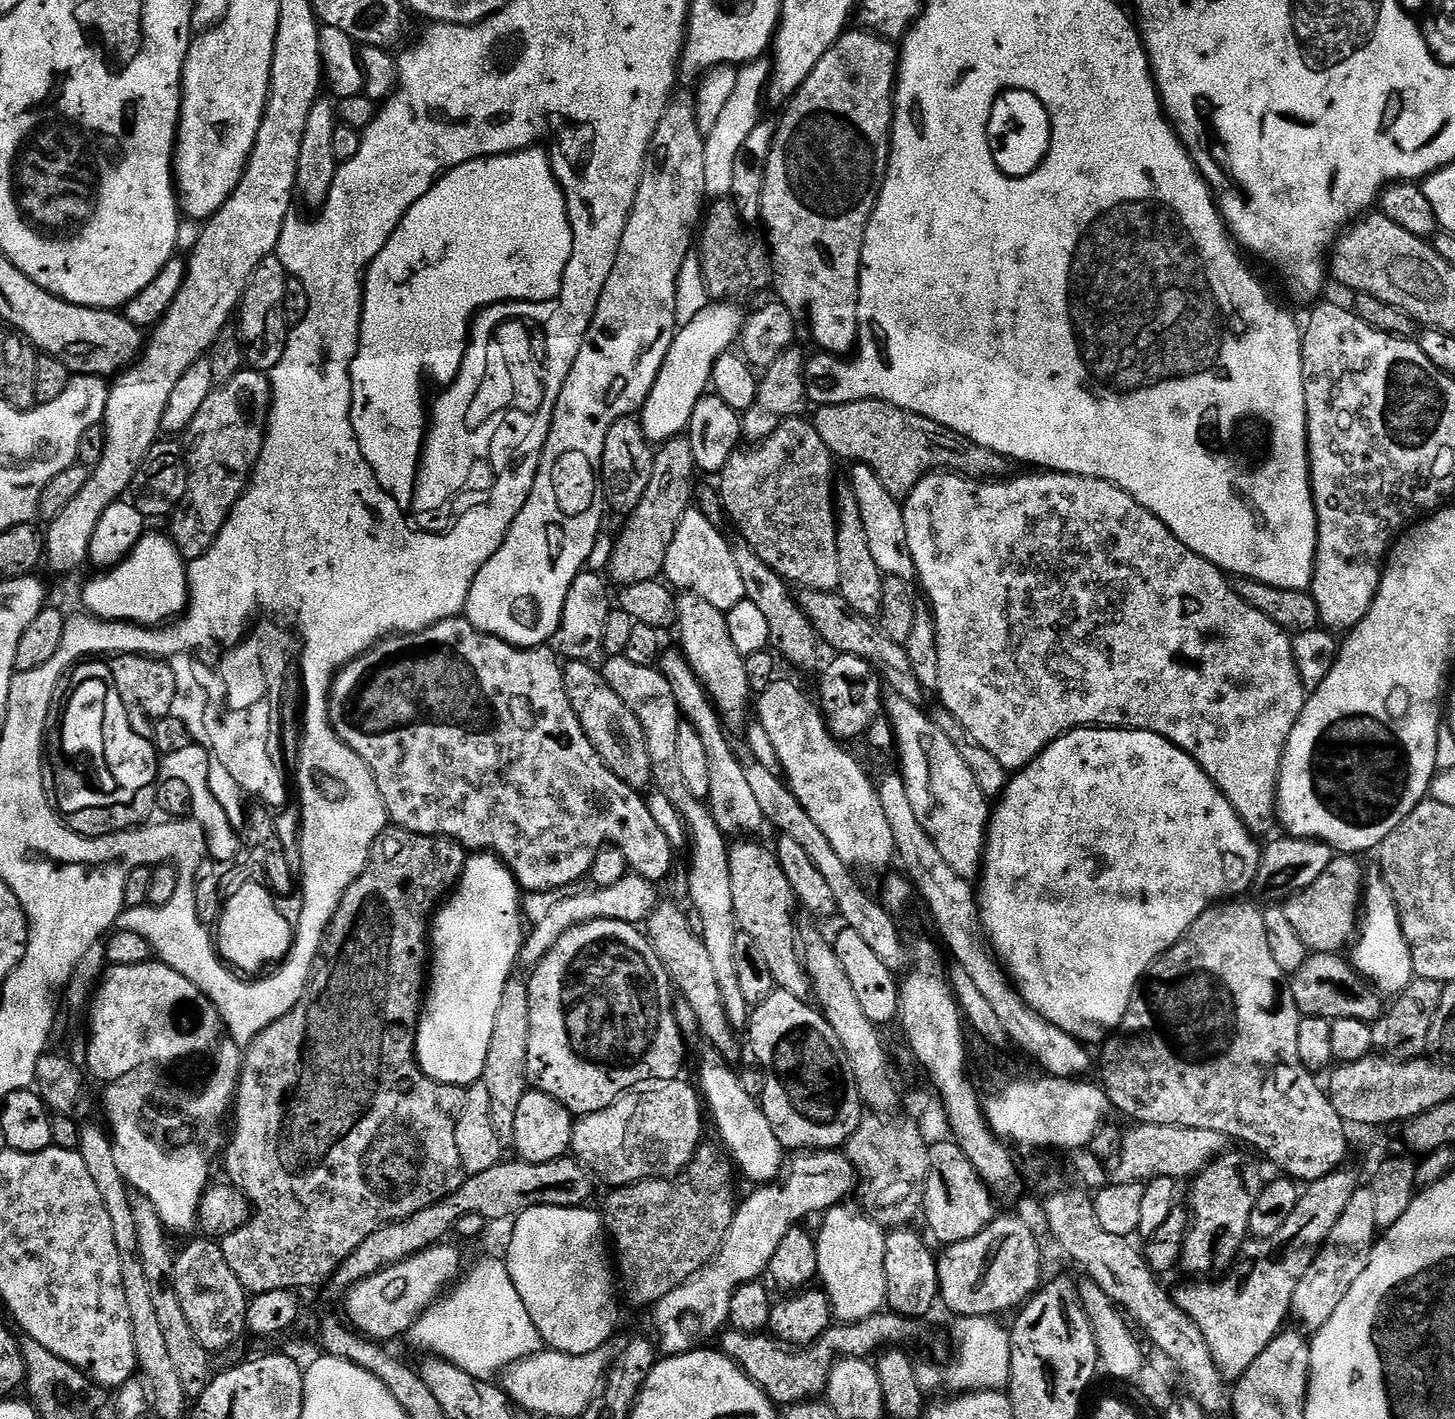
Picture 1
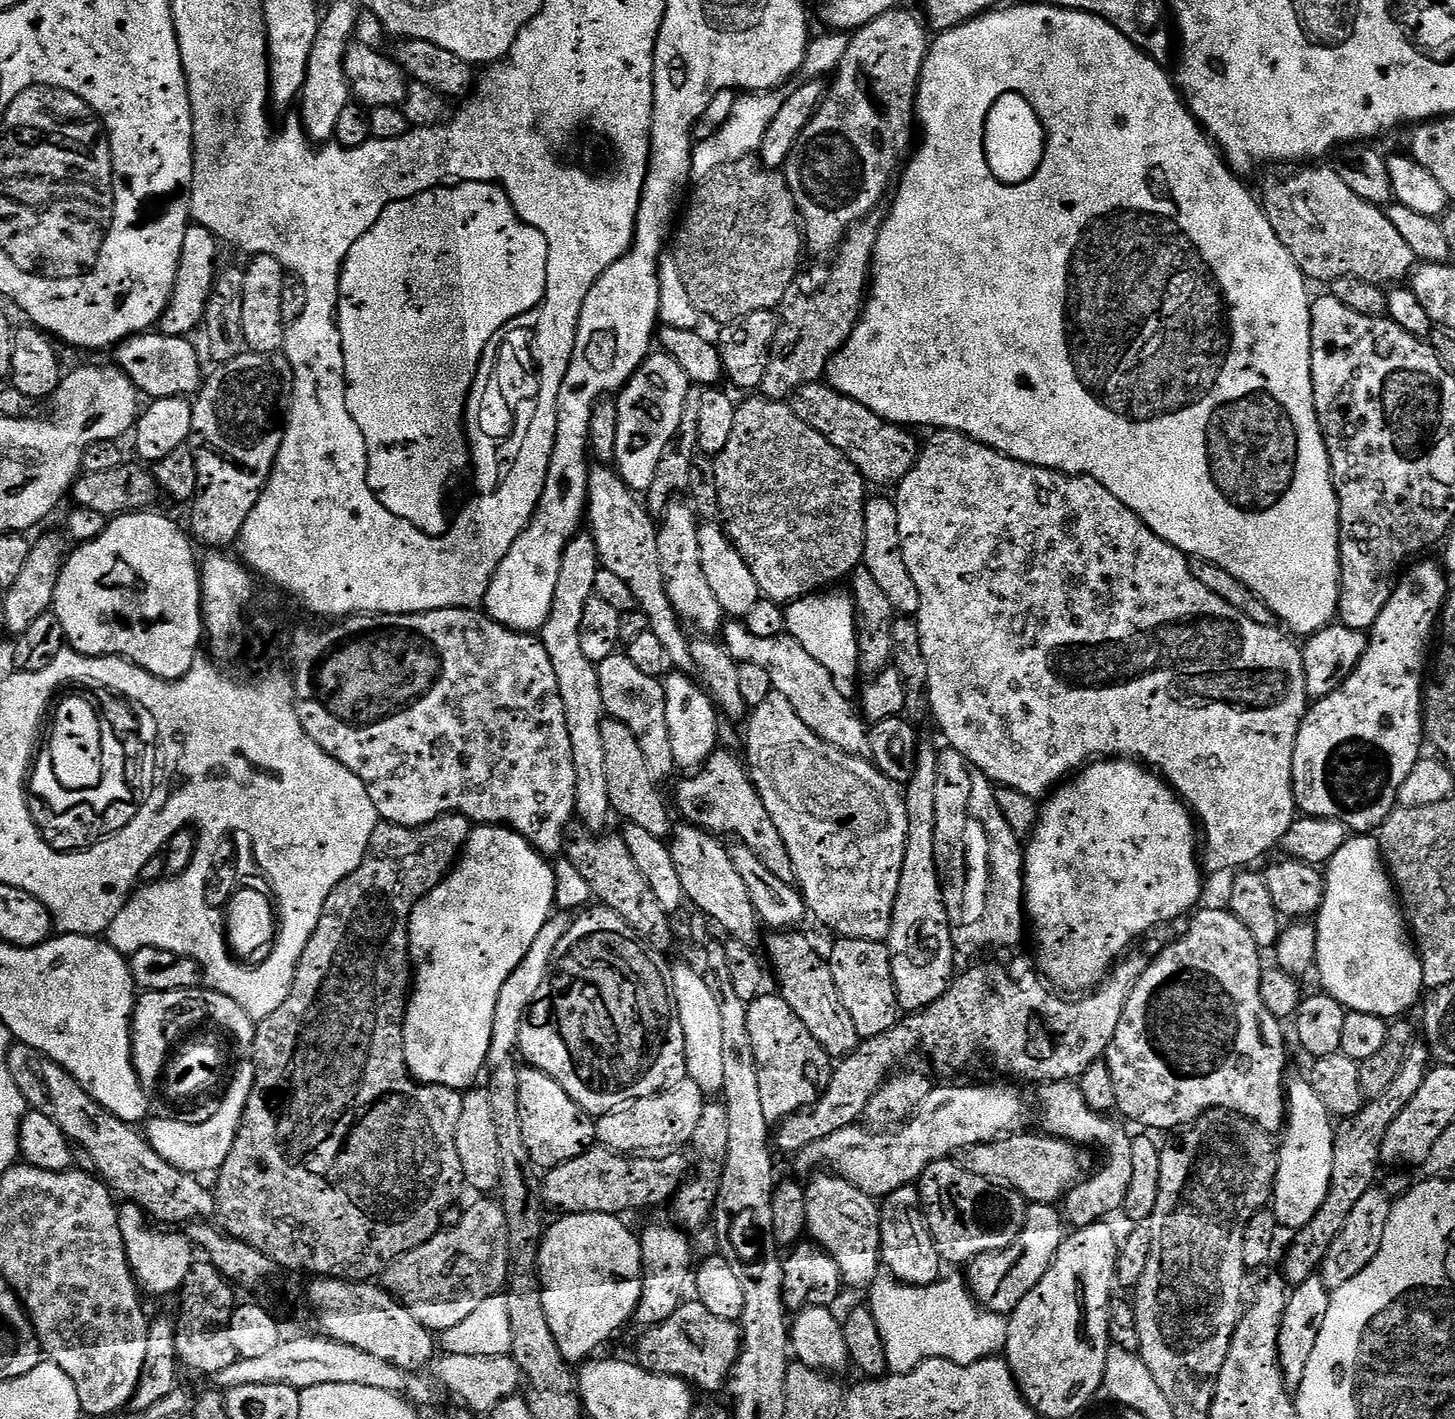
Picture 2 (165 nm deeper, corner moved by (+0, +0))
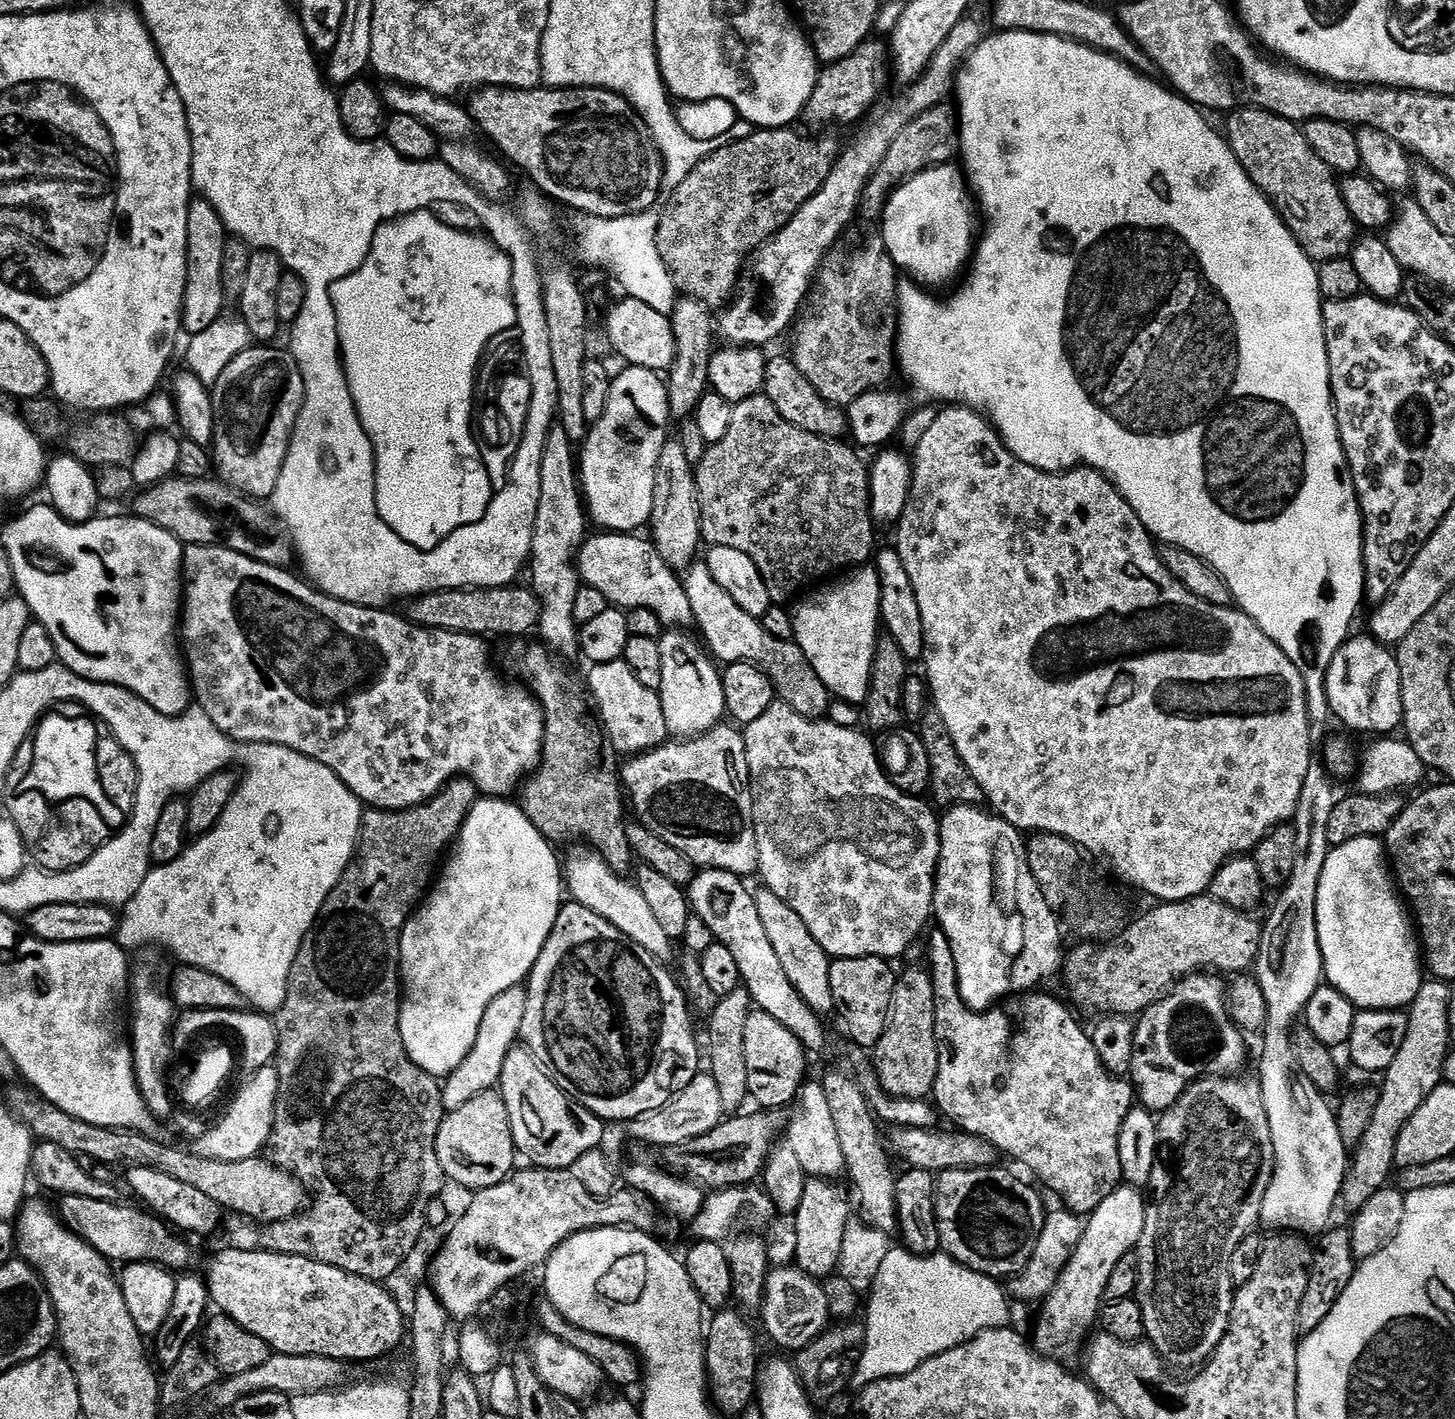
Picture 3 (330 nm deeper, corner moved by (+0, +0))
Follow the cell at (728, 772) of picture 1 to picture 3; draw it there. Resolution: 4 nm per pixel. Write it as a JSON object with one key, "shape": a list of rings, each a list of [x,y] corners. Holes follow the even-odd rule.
{"shape":[[[761,887],[759,891],[755,893],[758,914],[778,959],[782,961],[782,967],[786,969],[786,978],[790,978],[790,983],[794,990],[798,990],[806,1006],[813,1008],[817,1014],[831,1013],[836,1003],[830,990],[830,957],[824,953],[822,946],[818,946],[814,934],[806,930],[806,922],[802,922],[802,918],[798,918],[798,914],[794,914],[794,910],[778,898],[778,894],[766,887]]]}

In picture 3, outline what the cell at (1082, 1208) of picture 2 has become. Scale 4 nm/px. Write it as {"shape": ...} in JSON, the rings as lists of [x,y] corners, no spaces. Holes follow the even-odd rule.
{"shape":[[[939,930],[928,940],[928,964],[927,967],[932,973],[934,982],[934,1034],[938,1042],[938,1078],[934,1089],[934,1104],[941,1113],[944,1112],[953,1120],[955,1127],[962,1132],[969,1132],[972,1136],[986,1138],[996,1147],[997,1153],[1013,1156],[1016,1160],[1021,1160],[1054,1195],[1060,1196],[1059,1203],[1068,1211],[1081,1218],[1087,1218],[1110,1194],[1114,1194],[1116,1188],[1121,1187],[1124,1175],[1122,1174],[1122,1161],[1118,1159],[1118,1130],[1126,1118],[1126,1114],[1134,1106],[1134,1089],[1127,1079],[1119,1076],[1112,1076],[1106,1068],[1102,1066],[1102,1060],[1098,1058],[1098,1050],[1094,1050],[1094,1042],[1091,1035],[1083,1028],[1078,1021],[1072,1017],[1073,1009],[1066,1008],[1060,1001],[1052,996],[1036,996],[1040,994],[1028,994],[1024,1000],[1024,1025],[1012,1036],[1012,1020],[1000,1010],[989,1010],[987,1012],[976,1012],[973,1008],[968,1008],[964,1004],[964,999],[960,996],[960,987],[956,977],[956,967],[954,966],[954,950],[950,950],[950,938]]]}

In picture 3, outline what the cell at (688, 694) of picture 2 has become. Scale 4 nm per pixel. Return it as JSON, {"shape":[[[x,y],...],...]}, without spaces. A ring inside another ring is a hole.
{"shape":[[[668,630],[659,639],[662,650],[662,686],[658,691],[662,714],[666,714],[668,735],[672,738],[706,734],[726,716],[721,669],[710,659],[705,645],[695,635],[688,635],[692,634],[684,630]]]}

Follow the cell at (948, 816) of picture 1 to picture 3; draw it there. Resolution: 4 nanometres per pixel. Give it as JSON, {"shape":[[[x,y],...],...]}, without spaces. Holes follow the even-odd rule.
{"shape":[[[957,804],[955,808],[947,809],[939,817],[940,821],[940,857],[936,867],[936,885],[934,886],[934,902],[932,908],[973,908],[976,912],[940,912],[936,916],[939,931],[950,938],[950,950],[954,950],[954,966],[960,987],[960,996],[968,1008],[976,1012],[987,1012],[1000,999],[1007,997],[1008,991],[1008,954],[1016,952],[1022,942],[1022,928],[1018,920],[1008,920],[1008,910],[1016,910],[1016,900],[1010,888],[1006,888],[1006,938],[1004,938],[1004,960],[1000,960],[998,944],[996,944],[996,924],[998,924],[998,910],[990,904],[990,858],[992,858],[992,844],[996,840],[1017,840],[1021,835],[1019,828],[1006,822],[1001,816],[993,814],[980,806],[971,804]]]}

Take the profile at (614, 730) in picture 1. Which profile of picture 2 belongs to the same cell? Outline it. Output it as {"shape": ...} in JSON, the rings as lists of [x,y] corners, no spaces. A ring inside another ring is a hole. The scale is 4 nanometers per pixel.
{"shape":[[[606,718],[602,722],[602,747],[606,753],[606,783],[610,790],[612,811],[624,822],[634,826],[642,826],[654,838],[667,841],[674,831],[672,816],[664,805],[664,796],[660,793],[657,777],[650,774],[650,766],[646,766],[646,757],[638,746],[638,738],[630,731],[630,726],[622,722]]]}

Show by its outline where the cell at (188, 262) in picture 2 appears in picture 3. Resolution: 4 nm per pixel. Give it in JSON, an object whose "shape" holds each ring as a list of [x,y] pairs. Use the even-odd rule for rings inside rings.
{"shape":[[[193,198],[186,214],[186,246],[188,247],[188,285],[184,291],[182,328],[192,338],[200,338],[208,333],[210,326],[225,315],[226,297],[222,286],[222,254],[230,234],[224,228],[218,210],[203,198]]]}

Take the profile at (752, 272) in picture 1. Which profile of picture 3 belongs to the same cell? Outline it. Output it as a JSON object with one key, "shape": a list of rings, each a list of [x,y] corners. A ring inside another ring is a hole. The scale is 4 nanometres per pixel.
{"shape":[[[791,127],[762,128],[753,131],[752,136],[748,138],[742,138],[741,141],[734,141],[723,146],[716,153],[710,154],[704,161],[700,161],[698,166],[695,166],[694,170],[690,171],[690,174],[686,174],[683,182],[667,197],[668,205],[662,210],[659,209],[660,225],[656,228],[658,254],[662,254],[662,262],[666,262],[668,270],[672,274],[672,279],[676,281],[677,289],[685,297],[701,300],[709,310],[723,309],[733,299],[742,279],[742,273],[756,249],[761,248],[763,244],[767,244],[777,232],[783,230],[790,222],[790,218],[794,218],[797,210],[826,182],[826,178],[832,172],[832,165],[838,155],[835,138],[824,136],[821,140],[815,140],[812,136],[799,136],[798,133],[792,131],[796,130]]]}

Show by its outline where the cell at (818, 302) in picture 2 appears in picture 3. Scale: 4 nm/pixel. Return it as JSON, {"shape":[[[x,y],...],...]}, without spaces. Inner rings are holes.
{"shape":[[[945,102],[937,108],[918,114],[918,118],[906,122],[906,126],[902,126],[902,131],[894,137],[894,142],[890,142],[890,150],[886,150],[886,156],[874,170],[864,193],[860,196],[859,215],[864,215],[868,220],[879,221],[883,217],[889,196],[899,184],[904,184],[911,176],[922,170],[949,163],[957,150],[958,124],[954,119],[954,108],[951,103]]]}

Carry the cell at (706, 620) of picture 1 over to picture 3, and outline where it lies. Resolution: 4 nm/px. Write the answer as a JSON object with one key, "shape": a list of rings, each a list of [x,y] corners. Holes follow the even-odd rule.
{"shape":[[[669,439],[658,458],[654,474],[654,506],[650,521],[650,539],[658,554],[671,568],[687,570],[697,563],[696,551],[702,548],[700,535],[700,503],[696,497],[696,474],[686,450],[682,450],[679,439]]]}

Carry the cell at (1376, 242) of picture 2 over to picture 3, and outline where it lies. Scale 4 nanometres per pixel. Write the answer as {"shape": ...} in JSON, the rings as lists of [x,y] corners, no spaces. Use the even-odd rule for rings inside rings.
{"shape":[[[1251,106],[1235,109],[1227,120],[1226,139],[1234,158],[1238,158],[1242,170],[1246,170],[1256,189],[1276,208],[1298,246],[1302,246],[1302,250],[1314,262],[1345,259],[1358,239],[1358,225],[1353,222],[1350,210],[1346,210],[1337,177],[1326,166],[1326,162],[1322,162],[1322,158],[1310,150],[1310,142],[1306,142],[1303,131],[1293,121]]]}

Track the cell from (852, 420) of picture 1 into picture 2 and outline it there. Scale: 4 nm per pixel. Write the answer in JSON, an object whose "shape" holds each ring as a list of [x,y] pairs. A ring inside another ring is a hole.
{"shape":[[[827,383],[802,386],[790,398],[790,403],[794,414],[798,414],[806,426],[818,430],[818,434],[822,434],[830,446],[846,454],[848,461],[864,475],[869,485],[899,484],[902,478],[906,478],[906,474],[910,474],[920,457],[921,441],[916,441],[908,433],[911,431],[907,427],[882,419],[870,411],[867,404],[846,398],[841,392],[828,387]]]}

